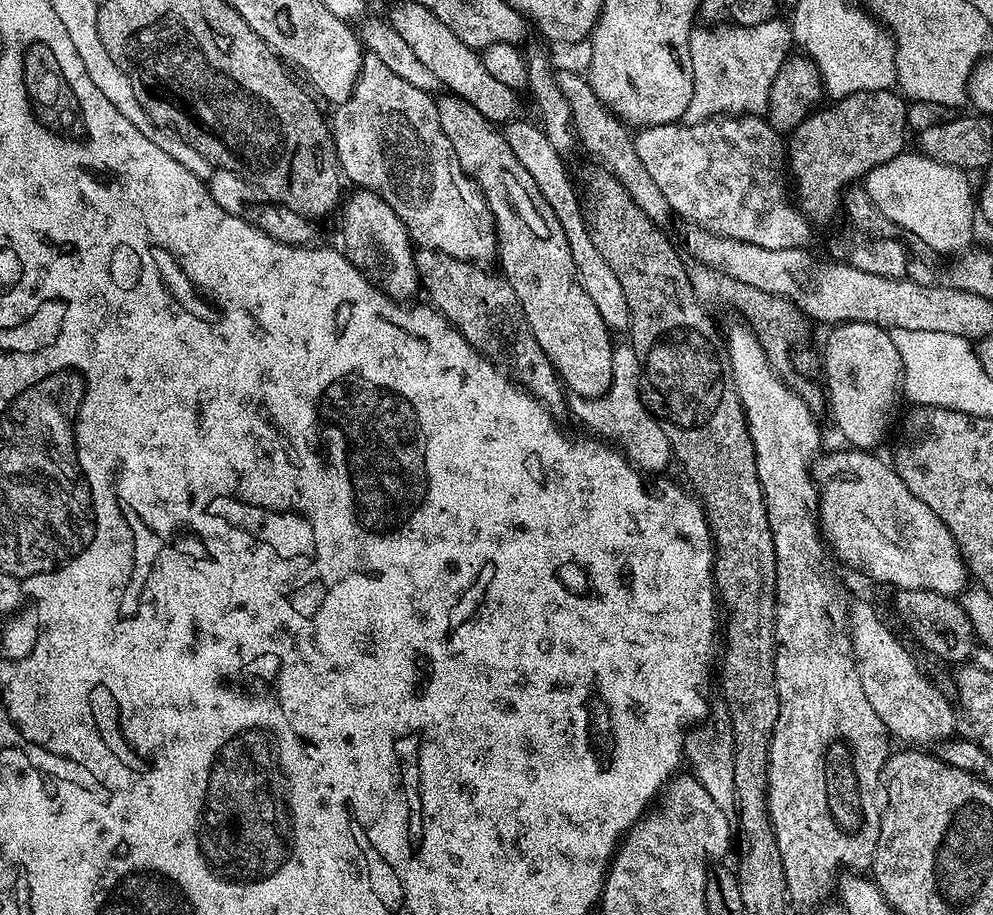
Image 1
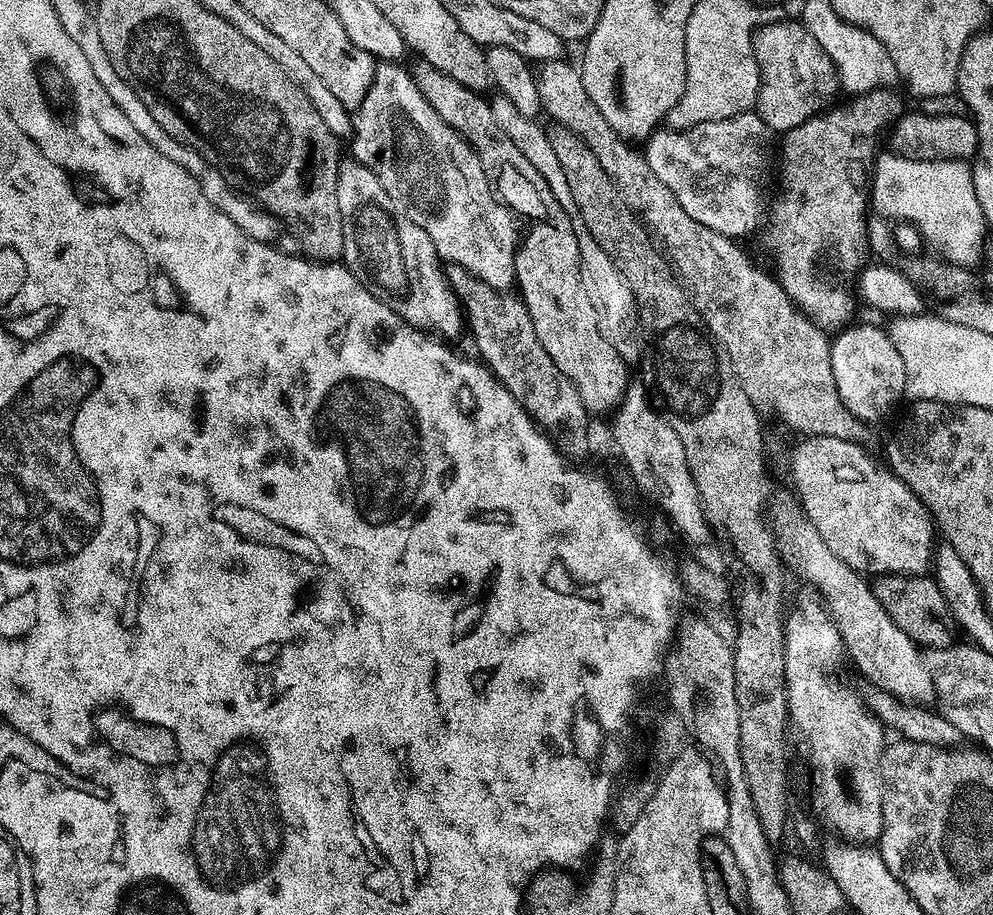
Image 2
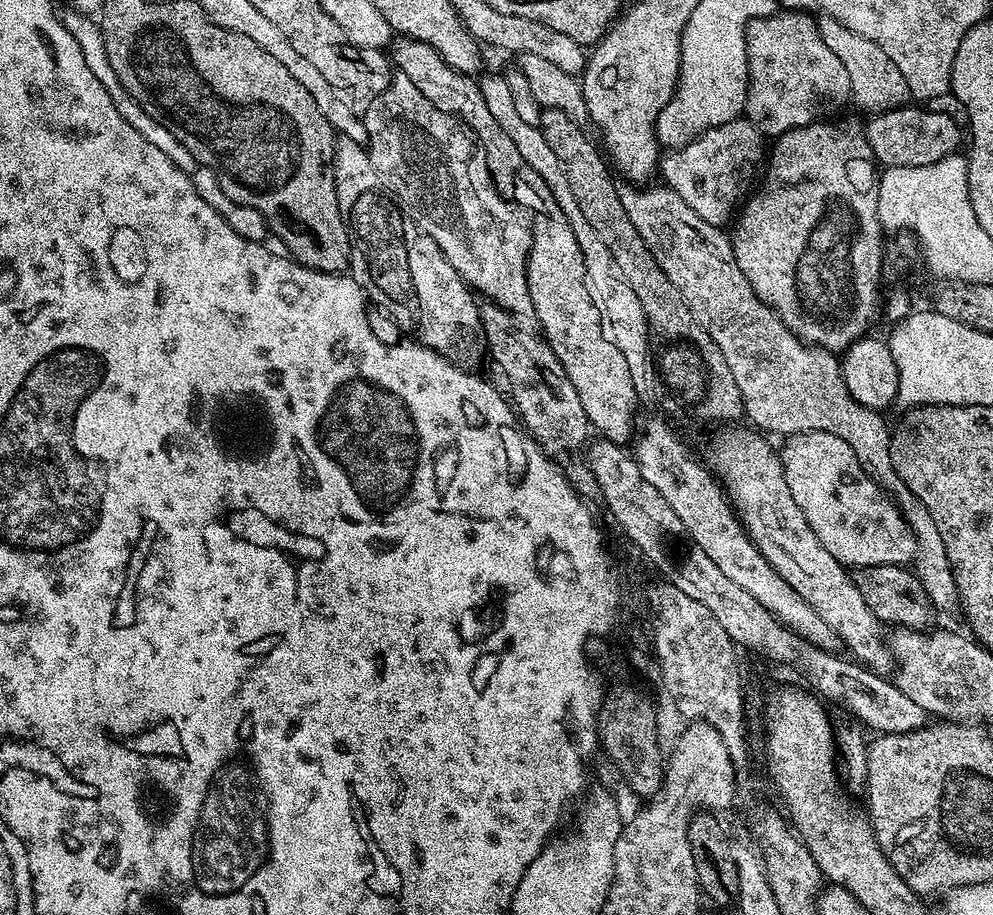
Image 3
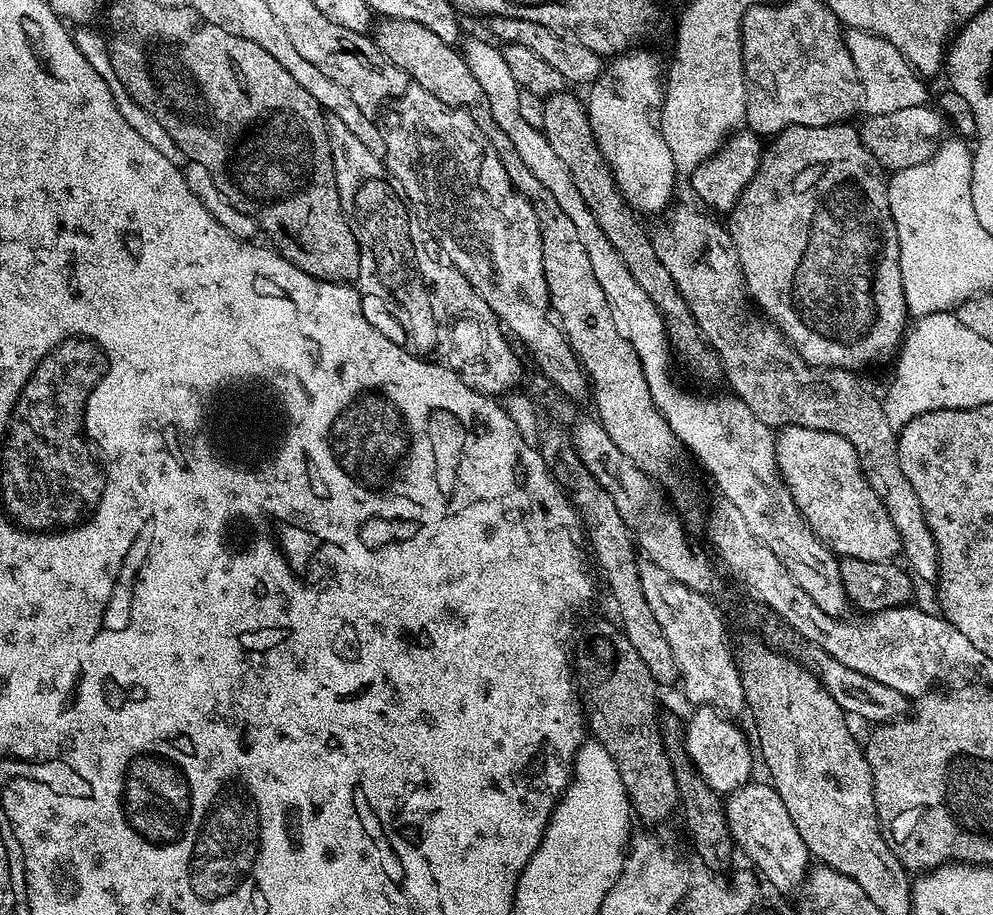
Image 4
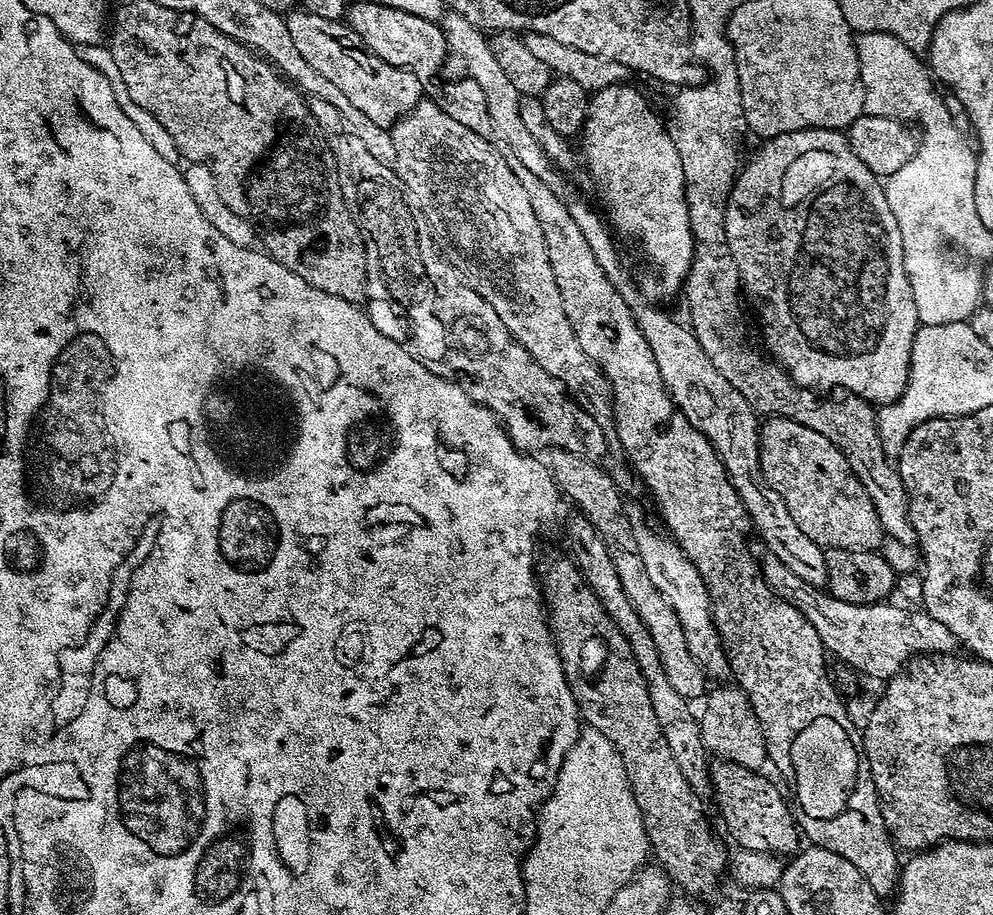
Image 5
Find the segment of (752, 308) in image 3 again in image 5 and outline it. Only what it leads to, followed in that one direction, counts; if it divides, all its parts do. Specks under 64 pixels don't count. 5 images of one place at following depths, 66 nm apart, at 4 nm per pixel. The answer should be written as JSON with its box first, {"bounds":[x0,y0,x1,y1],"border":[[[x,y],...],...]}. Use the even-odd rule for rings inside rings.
{"bounds":[682,251,915,545],"border":[[[700,251],[693,255],[688,276],[684,280],[682,296],[683,299],[688,299],[688,308],[692,311],[690,327],[698,338],[702,350],[706,350],[706,358],[710,358],[710,362],[714,362],[714,366],[718,366],[718,374],[722,374],[722,378],[726,378],[726,382],[730,382],[730,386],[734,386],[734,390],[738,390],[738,394],[742,394],[742,398],[746,398],[746,402],[750,402],[750,406],[761,417],[781,416],[782,418],[790,418],[802,426],[810,426],[810,430],[818,430],[818,434],[822,434],[822,438],[830,438],[830,442],[834,442],[834,446],[838,446],[838,450],[850,462],[850,466],[854,470],[858,482],[862,482],[866,494],[870,494],[870,502],[874,502],[874,506],[878,510],[878,518],[882,522],[885,533],[900,544],[915,545],[914,526],[908,517],[906,486],[900,477],[899,467],[894,466],[890,457],[884,453],[882,438],[876,425],[876,408],[869,404],[867,400],[851,394],[841,395],[841,400],[821,398],[812,389],[803,388],[793,382],[785,368],[781,364],[777,364],[771,355],[765,354],[763,351],[760,353],[748,341],[748,328],[744,325],[744,312],[740,309],[742,285],[738,274],[738,266],[732,261],[732,257],[728,255],[727,251]]]}

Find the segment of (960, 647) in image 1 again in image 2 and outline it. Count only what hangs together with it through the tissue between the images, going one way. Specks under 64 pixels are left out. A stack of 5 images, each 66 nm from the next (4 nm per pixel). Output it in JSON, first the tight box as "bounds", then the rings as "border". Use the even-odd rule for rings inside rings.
{"bounds":[871,574,953,649],"border":[[[880,574],[871,581],[872,593],[882,602],[886,614],[911,640],[919,645],[926,644],[927,649],[947,648],[953,643],[953,629],[950,627],[948,603],[937,586],[935,579],[927,575],[901,576],[899,574]],[[948,624],[949,628],[948,629]],[[952,631],[952,632],[951,632]]]}

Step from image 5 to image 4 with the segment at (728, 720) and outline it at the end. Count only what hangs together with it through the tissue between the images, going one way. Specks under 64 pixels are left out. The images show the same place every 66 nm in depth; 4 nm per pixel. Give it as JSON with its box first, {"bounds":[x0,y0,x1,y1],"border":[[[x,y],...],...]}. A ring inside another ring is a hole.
{"bounds":[682,707,754,794],"border":[[[697,707],[696,712],[689,720],[682,732],[684,748],[692,764],[700,773],[700,777],[717,794],[727,794],[739,788],[749,779],[752,772],[752,756],[754,760],[754,748],[748,740],[731,724],[731,719],[725,718],[714,708]]]}

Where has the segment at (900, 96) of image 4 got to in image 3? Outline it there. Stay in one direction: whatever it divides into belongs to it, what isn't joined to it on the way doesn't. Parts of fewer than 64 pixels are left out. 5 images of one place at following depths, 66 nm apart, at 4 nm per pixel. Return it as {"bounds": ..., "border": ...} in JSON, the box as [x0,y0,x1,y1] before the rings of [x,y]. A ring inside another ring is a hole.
{"bounds":[818,15,910,110],"border":[[[821,15],[818,23],[826,46],[830,46],[830,50],[834,50],[838,58],[842,58],[842,66],[846,66],[846,74],[850,74],[853,101],[857,100],[864,108],[887,110],[903,105],[907,101],[904,99],[909,99],[910,93],[906,86],[906,78],[902,78],[902,70],[898,70],[898,66],[890,62],[890,54],[886,54],[882,46],[870,42],[870,38],[862,34],[854,34],[854,30],[842,26],[842,22],[829,16]]]}

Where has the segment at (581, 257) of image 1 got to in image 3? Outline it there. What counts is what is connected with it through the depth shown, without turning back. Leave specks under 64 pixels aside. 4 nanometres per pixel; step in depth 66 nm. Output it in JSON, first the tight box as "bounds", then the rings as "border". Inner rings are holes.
{"bounds":[478,75,654,390],"border":[[[481,75],[478,80],[482,98],[486,98],[486,106],[490,109],[491,116],[496,119],[498,126],[502,126],[502,130],[506,130],[506,135],[510,137],[510,142],[514,142],[518,154],[522,154],[522,158],[526,158],[526,163],[537,172],[538,178],[542,178],[542,182],[546,182],[546,186],[550,186],[550,194],[554,194],[554,202],[558,202],[558,210],[562,210],[562,214],[566,214],[566,218],[570,222],[570,230],[574,230],[574,238],[578,238],[578,246],[582,250],[588,293],[594,306],[600,311],[602,334],[610,342],[614,342],[614,346],[618,346],[618,350],[622,350],[622,354],[630,366],[632,381],[638,390],[642,381],[646,379],[646,374],[651,373],[654,368],[654,356],[650,351],[648,319],[642,310],[642,302],[638,302],[638,294],[634,294],[634,286],[630,286],[630,282],[626,282],[626,274],[622,274],[618,262],[614,262],[614,254],[610,254],[610,250],[606,250],[606,246],[602,243],[602,238],[598,238],[594,226],[590,226],[590,222],[586,222],[582,210],[578,210],[578,198],[574,198],[574,194],[570,190],[570,182],[566,182],[562,162],[558,162],[554,150],[550,150],[546,138],[542,138],[539,127],[525,122],[518,115],[518,109],[514,107],[514,94],[510,94],[507,75],[488,75],[492,76]]]}

